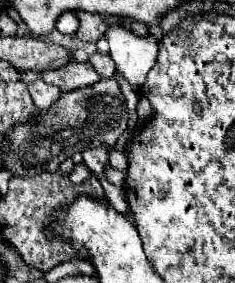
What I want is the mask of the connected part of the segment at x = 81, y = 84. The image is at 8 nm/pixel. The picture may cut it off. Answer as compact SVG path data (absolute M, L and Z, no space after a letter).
M71 62L63 68L57 70L47 70L43 72L43 80L47 84L53 84L61 88L61 92L77 90L77 88L87 88L95 82L101 80L101 76L95 72L95 68L89 62Z

